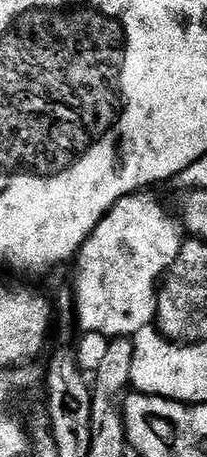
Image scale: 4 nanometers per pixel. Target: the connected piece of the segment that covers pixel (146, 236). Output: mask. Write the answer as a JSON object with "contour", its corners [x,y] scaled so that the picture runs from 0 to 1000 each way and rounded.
{"contour":[[[662,418],[633,422],[618,431],[594,431],[565,449],[551,451],[522,468],[473,488],[473,497],[449,510],[425,516],[425,523],[406,538],[386,543],[377,556],[377,573],[386,582],[367,589],[367,624],[357,621],[362,639],[362,678],[367,698],[382,718],[406,729],[483,726],[502,737],[546,742],[556,737],[628,737],[633,733],[676,726],[686,718],[729,713],[739,705],[758,700],[758,643],[778,630],[783,617],[797,613],[797,604],[831,578],[860,567],[865,549],[884,540],[899,525],[894,512],[879,508],[879,492],[865,481],[850,484],[812,468],[812,457],[768,440],[754,431],[729,431],[729,420]]]}

